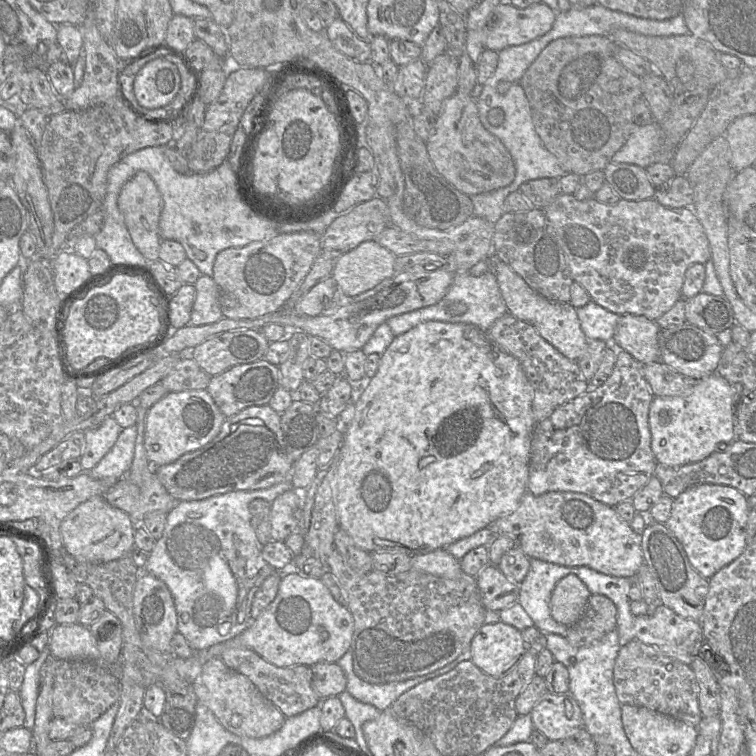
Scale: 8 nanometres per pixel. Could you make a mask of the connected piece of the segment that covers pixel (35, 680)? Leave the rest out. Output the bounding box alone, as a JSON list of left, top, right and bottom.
[19,646,50,731]

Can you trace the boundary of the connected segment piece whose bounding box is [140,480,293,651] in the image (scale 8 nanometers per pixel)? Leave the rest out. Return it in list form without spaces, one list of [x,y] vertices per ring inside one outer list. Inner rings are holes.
[[[291,480],[265,489],[239,490],[211,496],[202,500],[180,501],[167,514],[163,535],[159,538],[144,566],[144,572],[163,581],[170,590],[178,618],[178,633],[182,634],[193,650],[205,650],[240,635],[253,622],[252,603],[264,580],[278,573],[262,556],[262,545],[251,525],[249,503],[255,499],[272,502],[286,491],[293,490]],[[231,623],[230,631],[221,635],[218,626]]]

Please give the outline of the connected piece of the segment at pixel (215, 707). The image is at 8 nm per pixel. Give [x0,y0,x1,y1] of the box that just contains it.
[193,657,286,738]

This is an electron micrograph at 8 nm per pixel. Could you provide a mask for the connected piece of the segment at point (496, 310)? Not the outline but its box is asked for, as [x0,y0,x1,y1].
[386,269,508,336]

